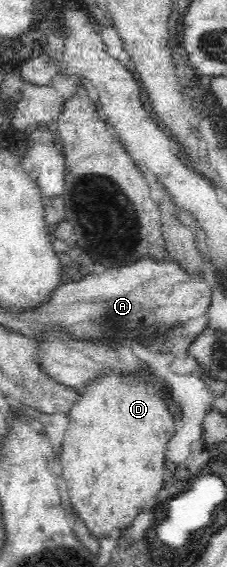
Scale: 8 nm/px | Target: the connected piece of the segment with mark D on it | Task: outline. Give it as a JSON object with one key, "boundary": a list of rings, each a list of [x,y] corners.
{"boundary":[[[156,371],[104,372],[88,380],[67,413],[70,421],[64,432],[57,459],[57,471],[66,500],[96,538],[110,537],[114,529],[125,531],[136,515],[149,506],[164,483],[166,445],[174,435],[176,419],[168,397],[172,386]]]}

